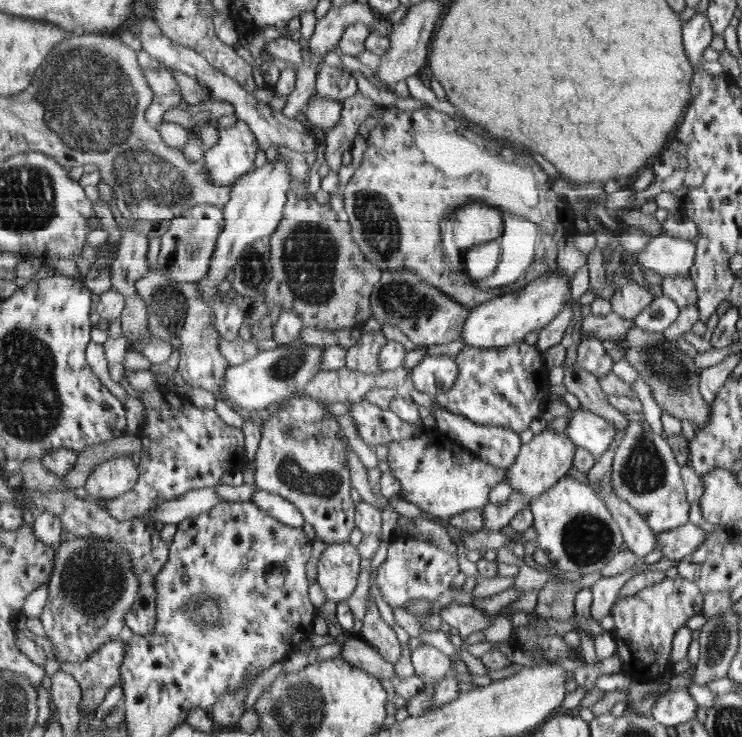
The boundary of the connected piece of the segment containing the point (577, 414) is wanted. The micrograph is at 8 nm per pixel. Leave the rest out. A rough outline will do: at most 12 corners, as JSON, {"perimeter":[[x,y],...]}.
{"perimeter":[[581,405],[566,433],[596,459],[609,450],[617,428]]}

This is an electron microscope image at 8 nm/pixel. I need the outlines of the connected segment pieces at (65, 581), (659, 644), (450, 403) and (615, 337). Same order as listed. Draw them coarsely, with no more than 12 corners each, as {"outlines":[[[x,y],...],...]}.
{"outlines":[[[113,539],[56,545],[39,617],[51,655],[119,639],[141,588]],[[692,580],[617,598],[616,655],[632,681],[671,674],[679,628],[704,613]],[[525,341],[467,345],[434,401],[475,424],[521,433],[552,395]],[[612,310],[584,316],[580,338],[596,336],[604,342],[623,342],[635,319]]]}

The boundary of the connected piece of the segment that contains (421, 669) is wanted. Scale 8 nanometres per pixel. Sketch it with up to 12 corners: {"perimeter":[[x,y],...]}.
{"perimeter":[[430,645],[413,650],[415,675],[425,686],[451,675],[449,655]]}

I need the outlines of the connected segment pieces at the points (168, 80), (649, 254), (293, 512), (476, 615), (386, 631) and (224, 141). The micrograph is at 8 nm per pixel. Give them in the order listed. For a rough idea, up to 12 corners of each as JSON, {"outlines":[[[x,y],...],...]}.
{"outlines":[[[162,64],[144,69],[155,95],[145,120],[158,128],[184,97],[180,75]],[[653,234],[635,253],[641,269],[663,279],[685,277],[697,239]],[[257,488],[252,501],[297,528],[303,513],[284,496]],[[449,605],[443,624],[461,639],[492,625],[491,616],[473,605]],[[373,599],[359,636],[387,662],[397,664],[401,646]],[[246,122],[218,130],[203,161],[215,185],[255,169],[259,140]]]}

